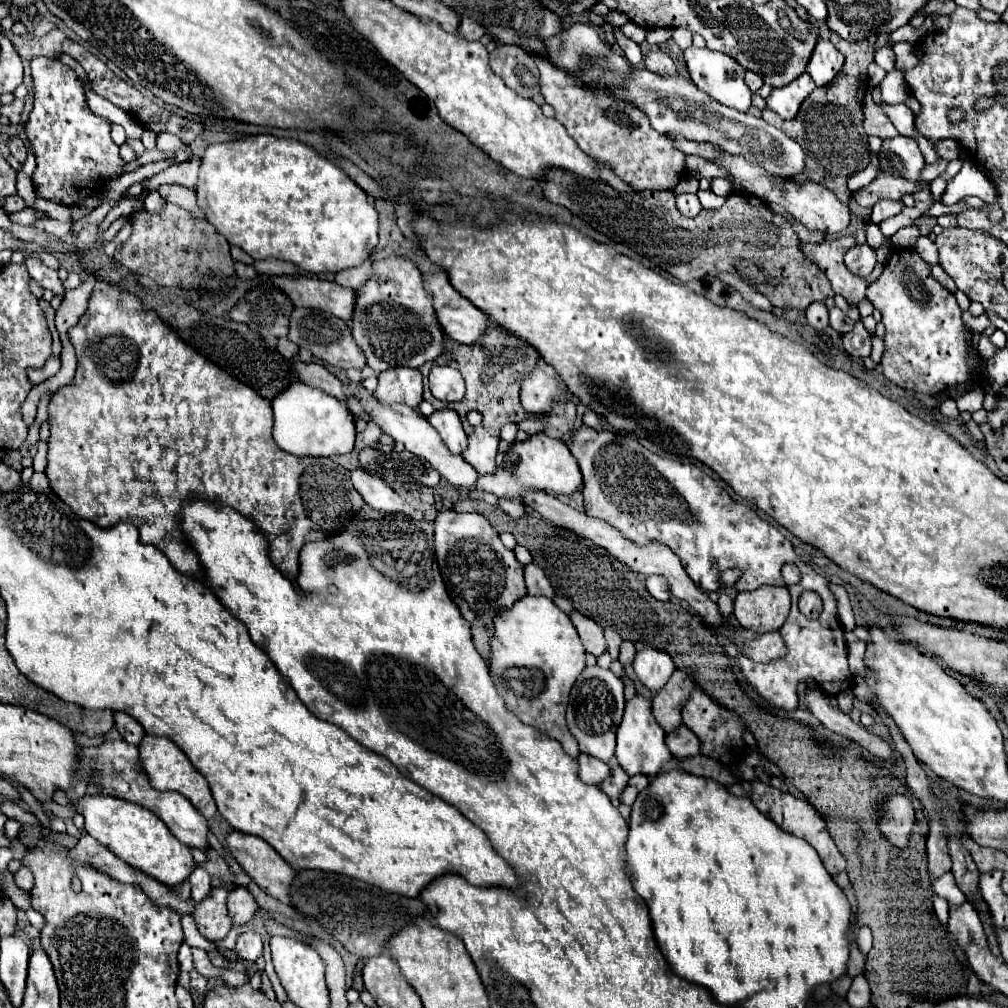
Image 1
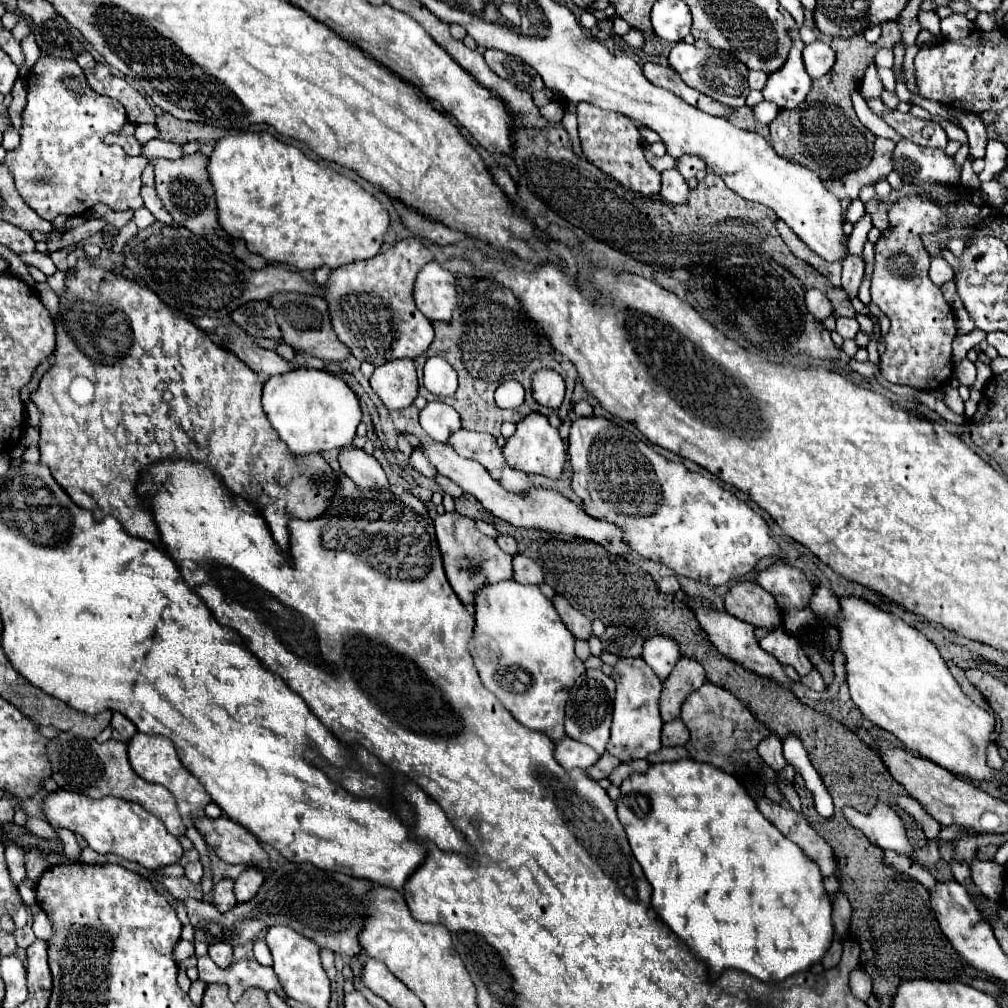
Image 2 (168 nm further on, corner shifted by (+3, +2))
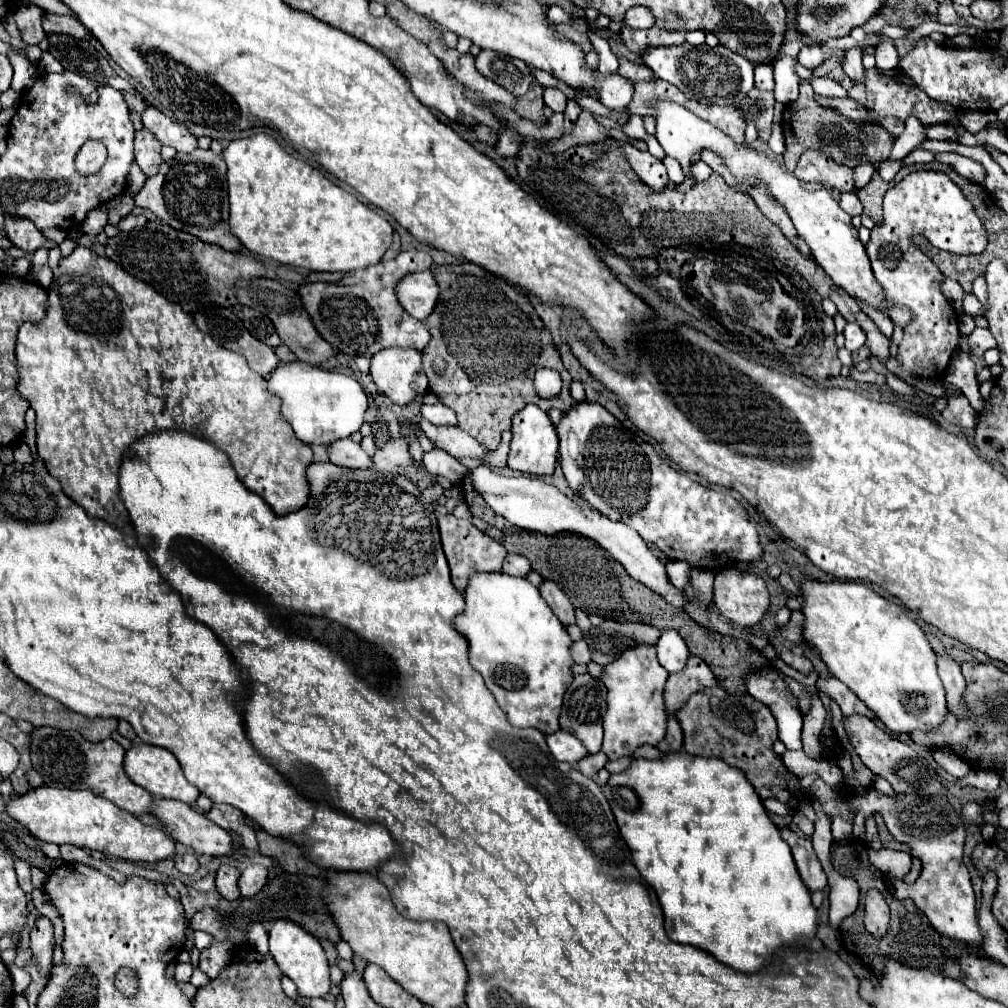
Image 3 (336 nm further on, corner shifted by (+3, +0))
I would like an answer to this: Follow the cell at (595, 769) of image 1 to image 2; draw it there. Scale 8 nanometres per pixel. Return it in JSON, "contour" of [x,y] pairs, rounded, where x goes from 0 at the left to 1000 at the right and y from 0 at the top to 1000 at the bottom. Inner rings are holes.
{"contour":[[[561,730],[555,736],[551,736],[551,752],[553,756],[561,762],[561,764],[568,764],[568,762],[576,762],[582,764],[584,760],[588,760],[594,752],[592,746],[588,746],[584,740],[578,740],[576,736]]]}

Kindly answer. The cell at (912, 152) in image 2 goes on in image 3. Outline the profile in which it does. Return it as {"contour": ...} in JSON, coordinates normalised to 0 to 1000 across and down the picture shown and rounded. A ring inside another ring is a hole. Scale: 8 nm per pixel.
{"contour":[[[934,151],[928,155],[928,161],[934,161],[934,163],[939,163],[943,165],[951,175],[959,177],[959,179],[965,179],[969,183],[975,183],[977,179],[977,169],[971,161],[963,159],[963,157],[957,157],[953,153],[945,153],[945,151]]]}

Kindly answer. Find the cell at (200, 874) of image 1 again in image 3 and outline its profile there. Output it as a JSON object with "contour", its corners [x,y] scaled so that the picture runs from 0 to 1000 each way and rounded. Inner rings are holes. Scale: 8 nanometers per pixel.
{"contour":[[[184,845],[184,847],[176,847],[174,849],[174,855],[176,855],[176,863],[184,869],[189,869],[195,865],[197,861],[197,855],[195,855],[195,847],[191,845]]]}

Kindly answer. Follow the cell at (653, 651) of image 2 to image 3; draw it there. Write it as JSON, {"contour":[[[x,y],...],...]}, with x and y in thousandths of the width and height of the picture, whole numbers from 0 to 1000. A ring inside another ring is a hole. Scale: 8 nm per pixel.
{"contour":[[[660,625],[656,629],[656,633],[652,635],[650,639],[652,643],[652,653],[654,653],[654,659],[664,667],[672,667],[680,661],[682,653],[684,653],[684,645],[682,645],[682,639],[678,637],[678,633],[670,627],[670,625]]]}

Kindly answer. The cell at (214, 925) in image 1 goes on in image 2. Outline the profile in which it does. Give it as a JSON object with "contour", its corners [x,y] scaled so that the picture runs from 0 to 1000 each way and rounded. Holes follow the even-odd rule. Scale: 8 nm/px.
{"contour":[[[221,871],[213,877],[211,881],[211,897],[215,897],[215,901],[219,905],[225,905],[229,903],[233,897],[235,897],[235,891],[231,887],[231,873],[229,871]]]}

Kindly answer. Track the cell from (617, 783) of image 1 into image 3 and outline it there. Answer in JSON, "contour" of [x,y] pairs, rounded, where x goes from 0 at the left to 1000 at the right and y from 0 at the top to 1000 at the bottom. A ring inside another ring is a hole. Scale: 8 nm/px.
{"contour":[[[592,746],[592,748],[584,748],[582,752],[574,754],[572,756],[572,762],[576,764],[576,768],[580,770],[590,770],[602,756],[602,750],[598,746]]]}

